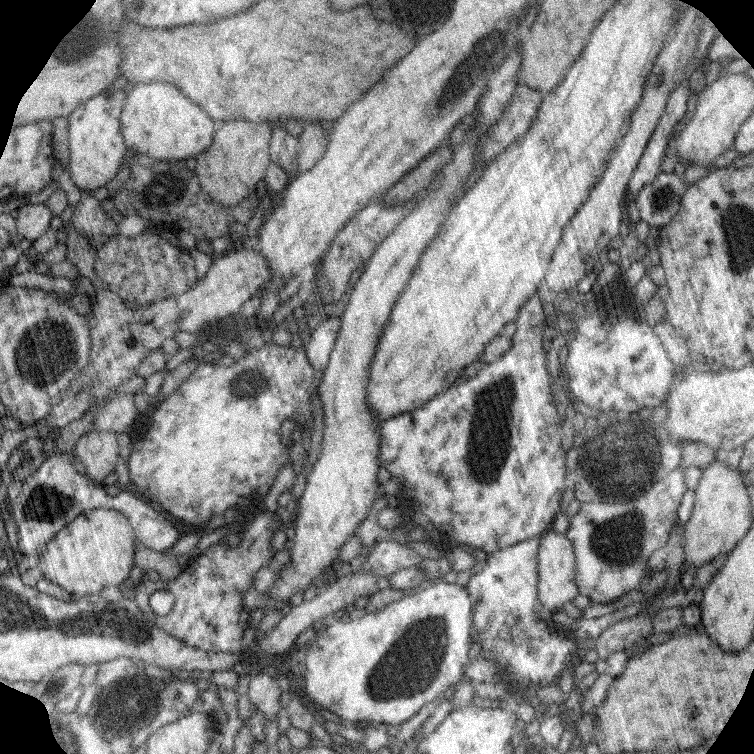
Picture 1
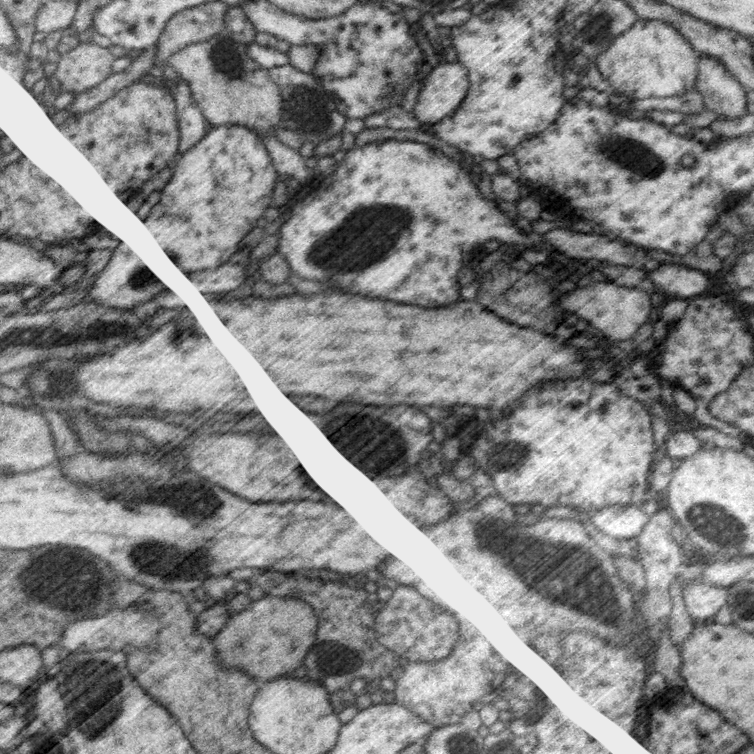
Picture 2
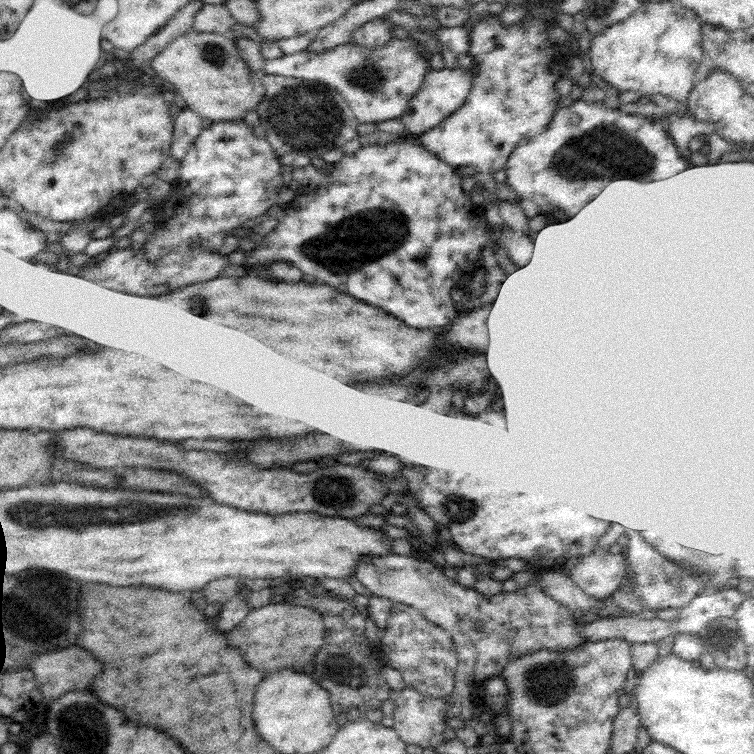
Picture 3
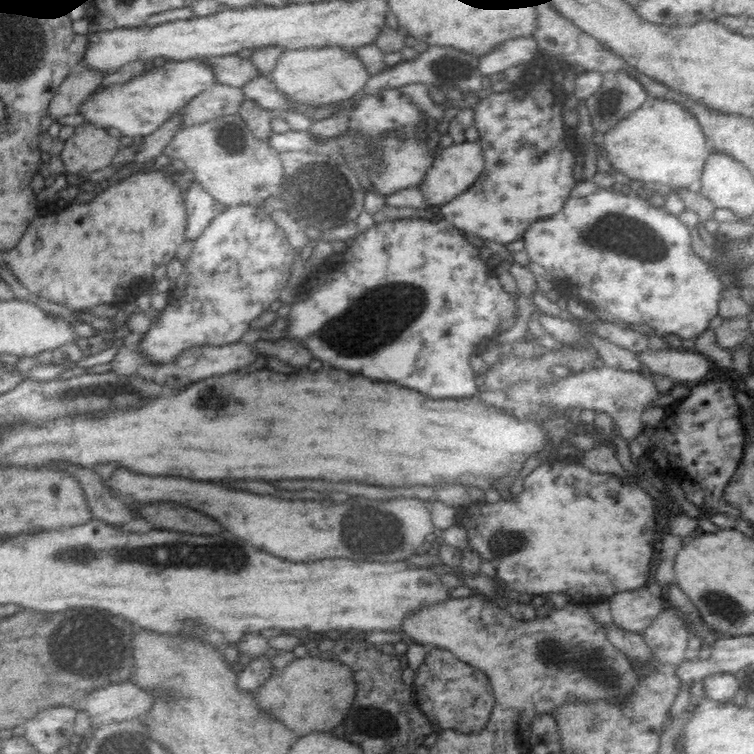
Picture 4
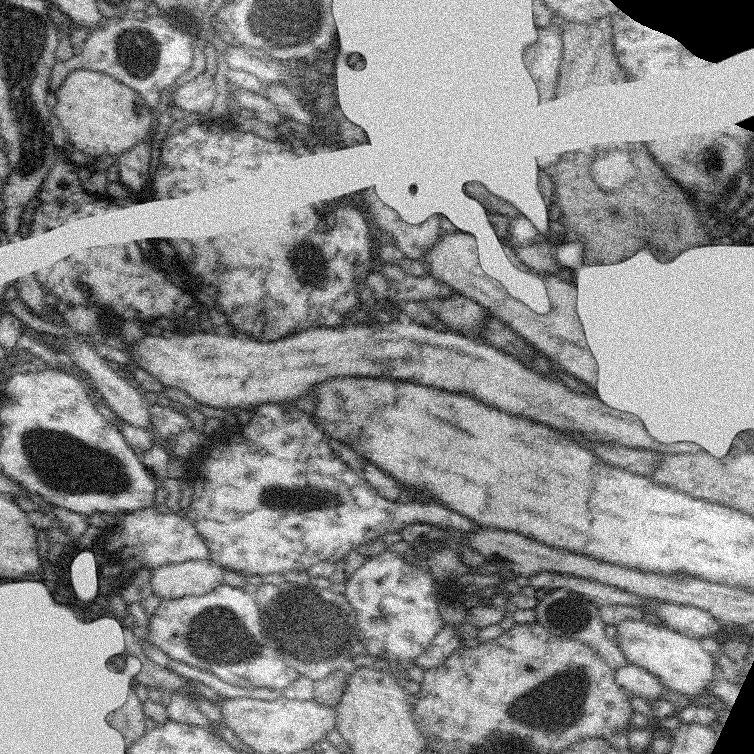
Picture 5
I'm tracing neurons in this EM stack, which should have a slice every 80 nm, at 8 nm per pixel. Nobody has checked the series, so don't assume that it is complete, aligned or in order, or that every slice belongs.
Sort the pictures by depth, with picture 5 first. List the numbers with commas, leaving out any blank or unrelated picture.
5, 1, 3, 4, 2

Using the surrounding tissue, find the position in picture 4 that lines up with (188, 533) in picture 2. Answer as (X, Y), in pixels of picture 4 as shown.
(224, 594)

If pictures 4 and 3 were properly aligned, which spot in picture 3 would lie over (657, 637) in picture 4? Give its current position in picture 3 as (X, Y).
(622, 597)

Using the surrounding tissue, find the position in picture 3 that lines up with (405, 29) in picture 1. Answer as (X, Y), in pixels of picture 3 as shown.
(67, 594)

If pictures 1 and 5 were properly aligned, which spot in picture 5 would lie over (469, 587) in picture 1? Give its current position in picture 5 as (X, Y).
(147, 505)

